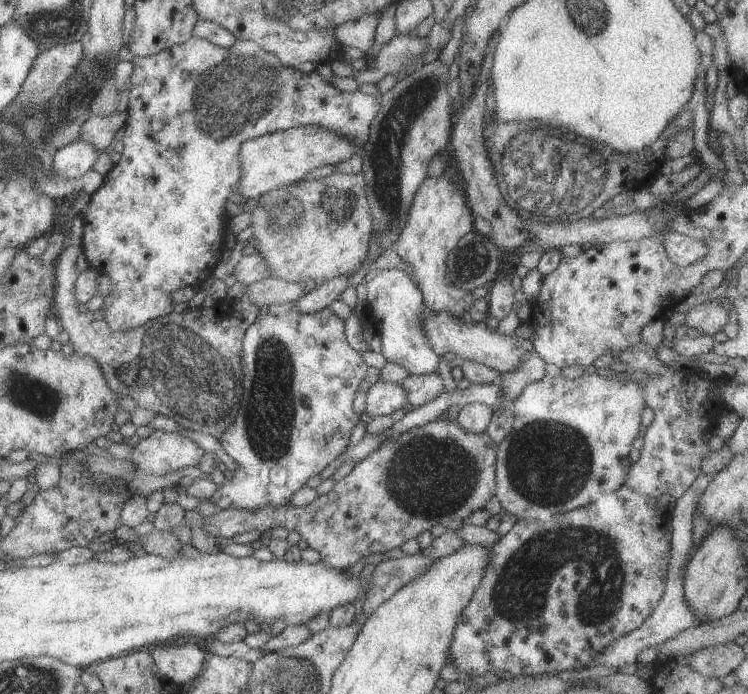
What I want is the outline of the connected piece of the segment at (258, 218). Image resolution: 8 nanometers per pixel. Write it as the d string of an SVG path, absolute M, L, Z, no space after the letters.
M334 172L331 176L312 181L298 181L271 190L257 201L259 206L252 212L256 251L266 259L273 277L302 284L308 279L327 281L354 274L366 260L373 237L373 218L367 199L366 179L362 172L349 175Z

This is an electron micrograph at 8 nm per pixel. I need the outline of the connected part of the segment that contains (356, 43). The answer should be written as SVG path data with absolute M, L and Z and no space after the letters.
M372 13L362 15L353 21L345 22L335 27L336 39L342 48L346 46L358 48L366 54L367 50L374 44L376 25L379 23L379 14Z

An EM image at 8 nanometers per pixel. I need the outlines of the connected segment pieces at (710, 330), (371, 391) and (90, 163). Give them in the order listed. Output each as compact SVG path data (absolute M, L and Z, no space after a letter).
M708 301L692 307L687 313L685 324L689 328L697 328L704 335L714 337L726 326L729 310L718 301Z
M380 380L368 389L365 402L365 412L370 416L386 416L408 404L407 392L401 384Z
M78 140L53 154L53 168L61 177L78 178L93 168L98 157L99 150L90 141Z

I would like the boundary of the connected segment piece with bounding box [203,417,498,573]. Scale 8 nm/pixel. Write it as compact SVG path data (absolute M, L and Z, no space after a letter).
M439 418L384 439L376 450L358 461L344 478L338 479L329 493L317 496L308 505L268 505L252 510L230 507L217 510L212 517L205 517L203 528L208 536L232 539L235 534L250 530L263 533L282 526L289 532L298 532L308 543L308 548L321 554L321 561L326 566L344 573L370 554L385 554L387 550L401 547L410 538L418 538L419 534L431 530L437 524L446 526L450 531L457 531L465 524L464 518L472 512L485 509L497 489L497 446L486 433L471 433L464 430L455 419Z

